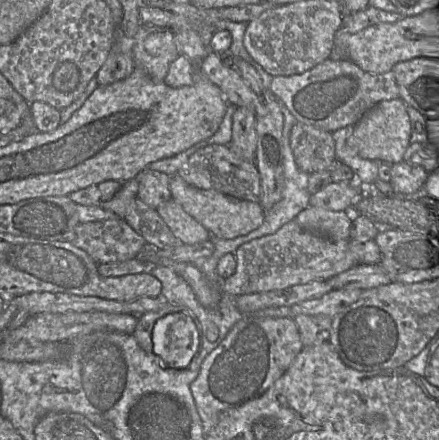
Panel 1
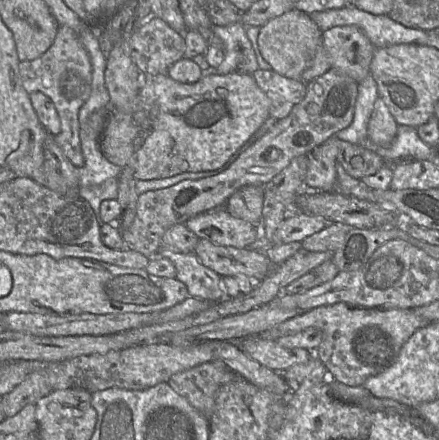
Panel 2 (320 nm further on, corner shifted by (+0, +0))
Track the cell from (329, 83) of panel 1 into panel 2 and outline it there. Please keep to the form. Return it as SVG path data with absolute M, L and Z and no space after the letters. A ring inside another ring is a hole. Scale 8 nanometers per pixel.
M258 69L252 76L270 99L270 118L276 120L288 116L292 108L301 102L306 94L306 83L284 77L273 69Z

